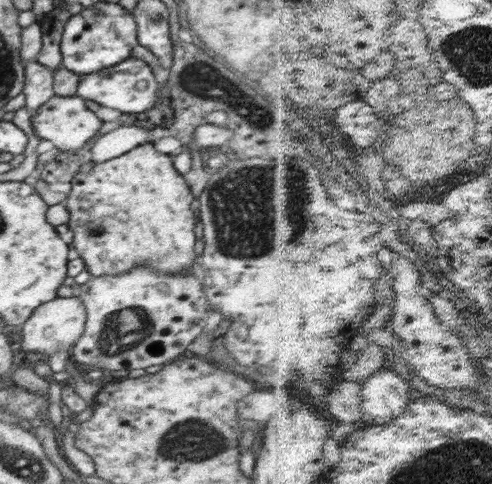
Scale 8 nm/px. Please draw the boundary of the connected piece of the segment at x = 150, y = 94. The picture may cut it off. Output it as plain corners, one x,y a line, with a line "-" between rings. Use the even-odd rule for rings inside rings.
131,56
120,64
109,66
97,73
80,75
77,95
84,100
98,102
106,108
114,108
126,114
132,114
132,112
136,114
136,112
152,108
162,96
160,92
162,86
156,81
152,71
146,62

